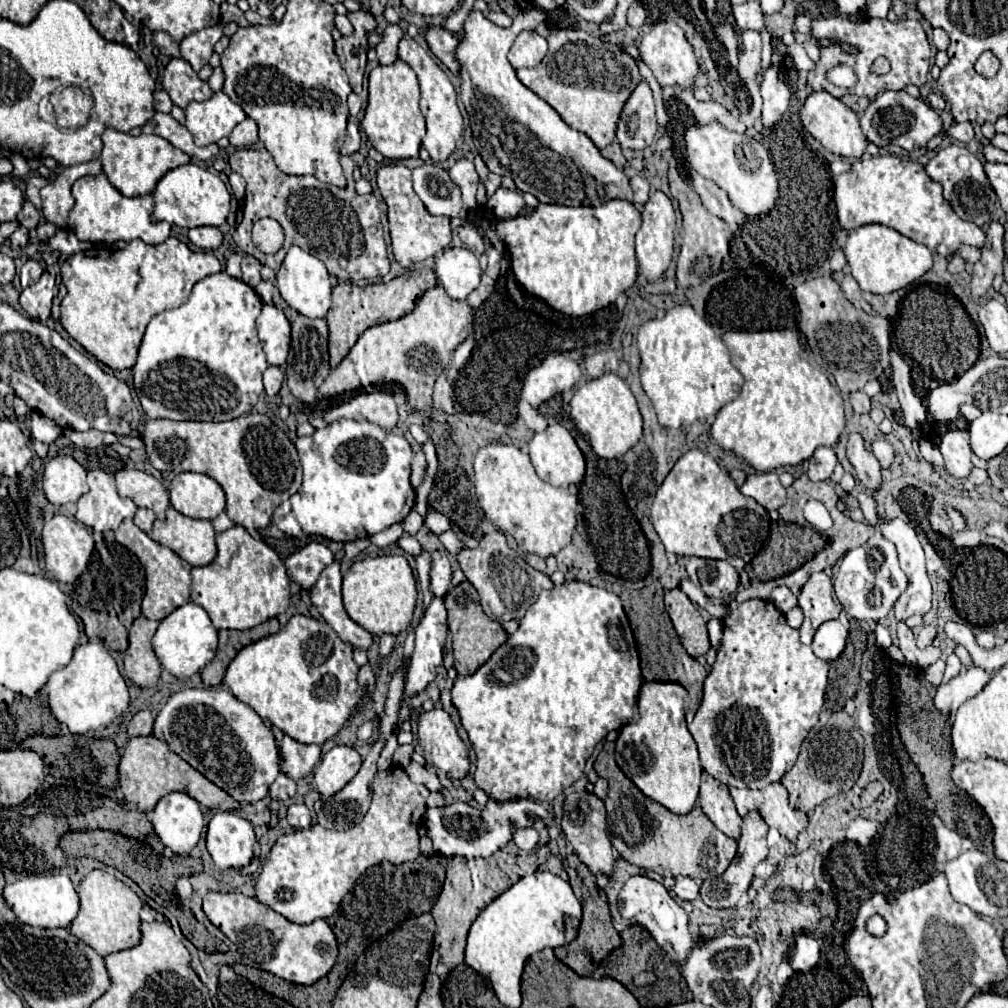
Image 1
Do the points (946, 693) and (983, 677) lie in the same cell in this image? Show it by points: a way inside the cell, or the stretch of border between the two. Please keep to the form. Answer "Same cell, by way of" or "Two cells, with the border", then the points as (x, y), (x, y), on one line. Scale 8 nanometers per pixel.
Same cell, by way of (964, 688)

